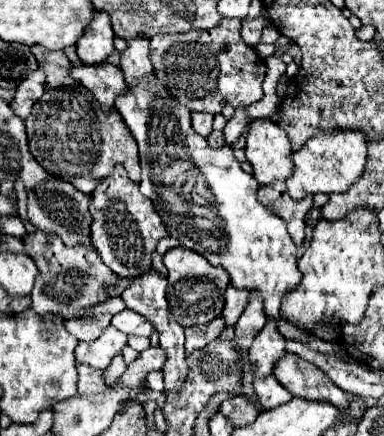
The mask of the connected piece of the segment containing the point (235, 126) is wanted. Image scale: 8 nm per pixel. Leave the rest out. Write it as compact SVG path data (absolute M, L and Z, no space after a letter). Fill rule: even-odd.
M239 107L235 109L235 115L233 119L225 125L223 129L223 137L225 137L225 145L231 147L243 133L243 129L247 127L247 117L245 117L245 107Z

